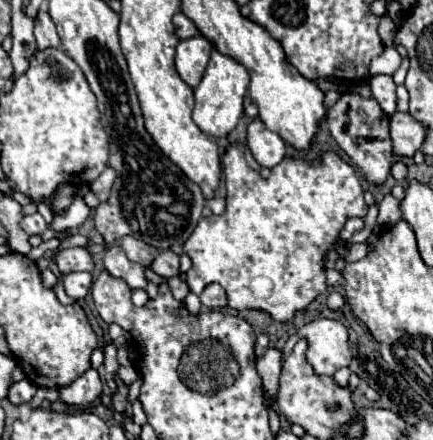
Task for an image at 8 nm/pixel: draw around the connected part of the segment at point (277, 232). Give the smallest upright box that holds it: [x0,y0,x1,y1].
[183,144,367,320]

